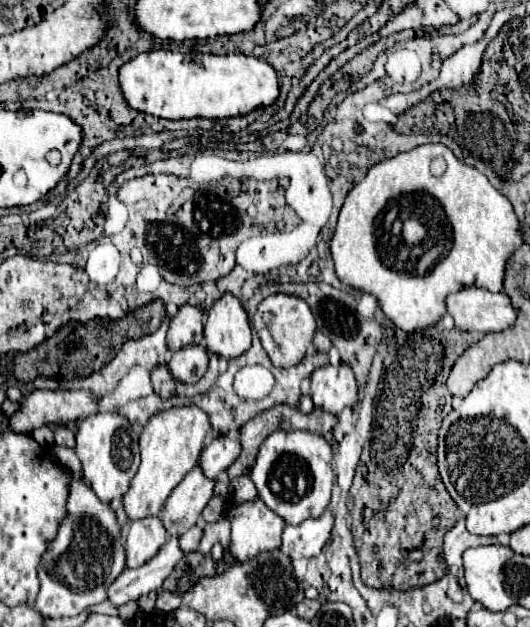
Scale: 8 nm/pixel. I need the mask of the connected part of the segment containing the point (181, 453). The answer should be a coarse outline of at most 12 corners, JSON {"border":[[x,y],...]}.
{"border":[[195,405],[149,417],[125,515],[157,517],[197,465],[209,417]]}

